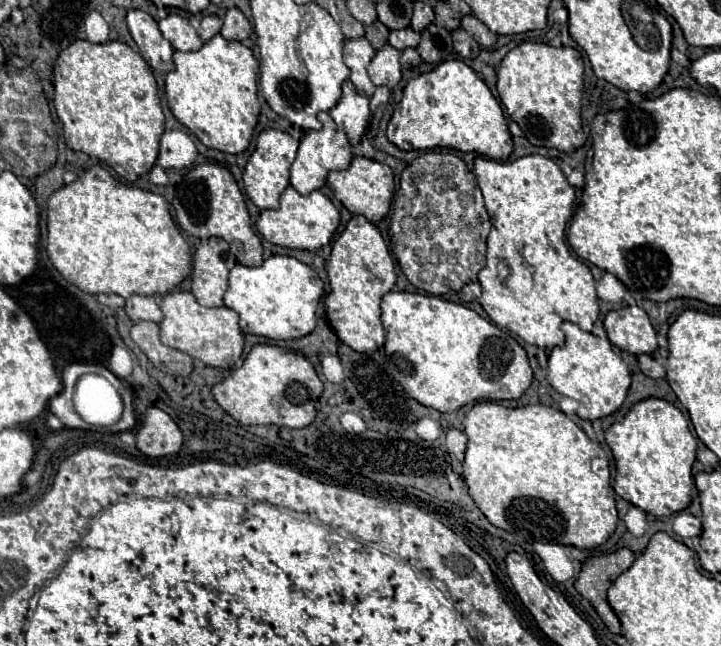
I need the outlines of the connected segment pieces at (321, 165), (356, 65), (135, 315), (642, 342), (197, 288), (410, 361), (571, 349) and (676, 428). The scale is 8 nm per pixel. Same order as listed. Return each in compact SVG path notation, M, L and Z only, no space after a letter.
M320 115L322 121L322 129L320 131L308 131L298 147L298 155L292 163L292 173L290 173L290 185L300 193L300 195L308 195L316 189L320 189L326 183L326 175L330 171L344 171L350 167L352 161L352 145L348 143L344 131L340 131L336 127L336 123L332 121L330 115Z
M364 37L348 39L344 45L344 63L350 69L350 81L354 83L356 91L360 91L362 95L368 95L368 97L372 97L372 93L376 89L366 73L366 67L372 61L374 53L376 51Z
M132 295L130 299L126 299L126 315L136 323L136 321L154 321L160 323L162 321L162 311L156 305L156 301L152 297L142 297L142 295Z
M636 305L610 311L604 319L604 329L606 329L608 339L616 347L632 355L654 353L658 349L654 327L646 311Z
M210 237L194 252L194 269L192 269L192 293L204 307L220 307L222 295L228 289L228 273L232 269L232 253L224 239Z
M390 291L382 297L382 325L386 329L388 373L402 389L424 407L452 413L472 401L510 401L518 399L532 383L532 369L526 351L518 341L498 325L486 321L476 311L444 301L436 295L420 295L408 291Z
M564 321L562 331L566 335L566 345L554 349L548 358L548 383L564 397L578 401L576 415L580 419L600 419L620 409L630 387L630 371L624 359L612 349L612 343L606 337L596 337L582 331L578 325Z
M654 397L638 401L620 423L614 423L606 431L606 443L616 461L613 488L624 501L656 517L670 517L688 509L694 487L692 465L696 461L698 443L680 409Z

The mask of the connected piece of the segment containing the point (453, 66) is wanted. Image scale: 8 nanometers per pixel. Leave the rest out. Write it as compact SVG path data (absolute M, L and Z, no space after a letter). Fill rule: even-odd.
M442 61L436 69L410 79L402 101L392 113L386 137L398 149L448 147L462 153L478 153L496 161L506 161L514 149L504 113L486 83L462 61Z

